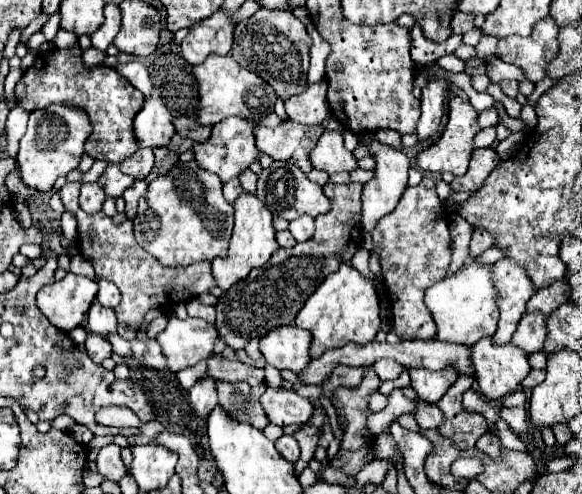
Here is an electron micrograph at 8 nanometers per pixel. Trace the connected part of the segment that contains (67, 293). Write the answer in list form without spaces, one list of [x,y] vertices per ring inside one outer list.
[[[67,273],[61,281],[55,281],[51,285],[45,285],[39,293],[37,293],[37,307],[41,309],[41,313],[61,331],[71,331],[75,327],[79,327],[95,299],[99,291],[97,281],[91,281],[83,275],[75,275],[75,273]]]

